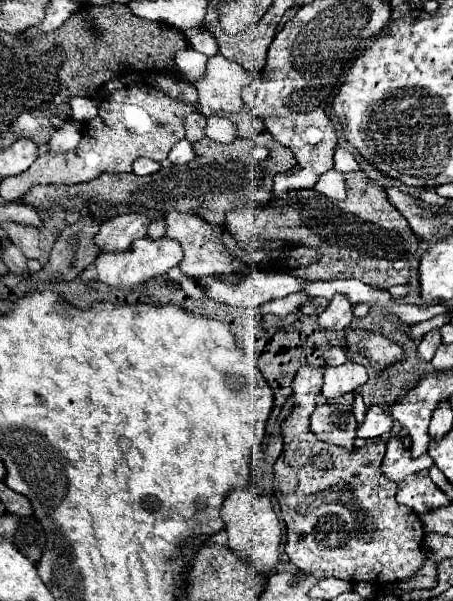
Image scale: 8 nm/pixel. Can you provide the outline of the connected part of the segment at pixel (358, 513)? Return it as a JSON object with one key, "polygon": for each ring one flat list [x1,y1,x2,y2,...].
{"polygon":[[302,365,294,377,292,389,296,397,296,405,292,415,282,423,284,435,284,451,274,463,274,497,278,499,282,519,286,523,286,553,290,561,302,569,312,573,316,579,336,577,348,583,398,583,404,579,412,579,416,569,424,565,424,525,420,517,404,505,396,503,396,483,388,481,380,473,380,463,386,451,386,441,372,439,366,447,346,451,336,445,328,445,316,439,310,431,308,417,314,411,314,399,322,389,326,367]]}

